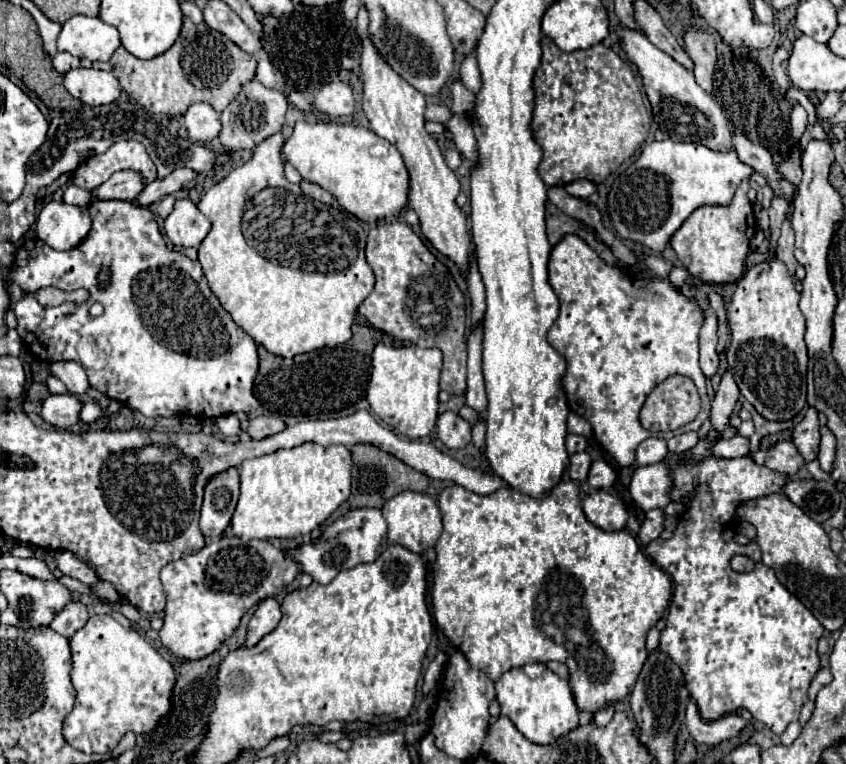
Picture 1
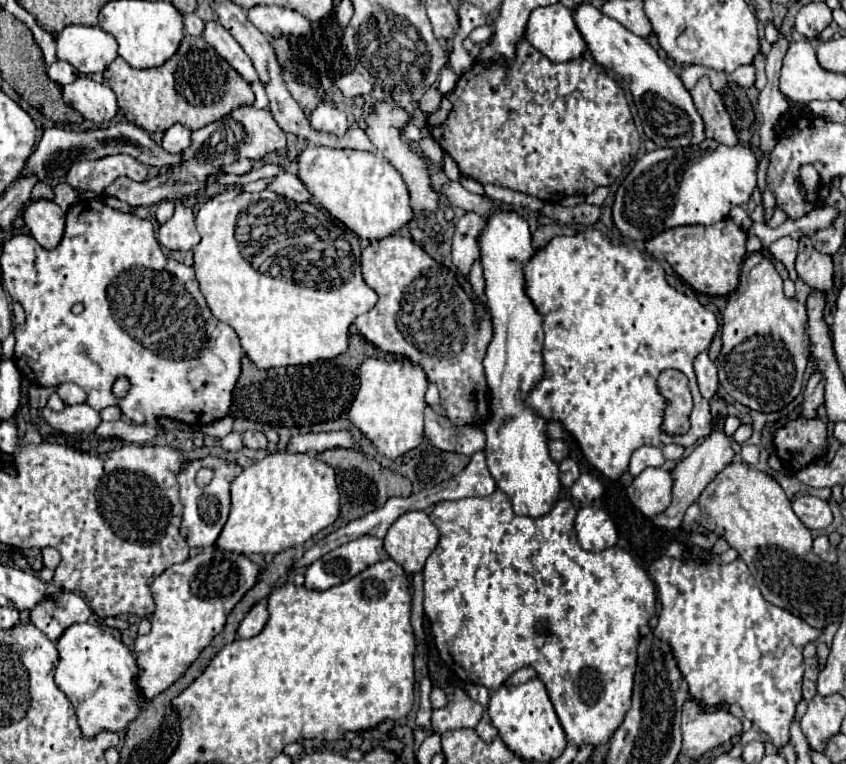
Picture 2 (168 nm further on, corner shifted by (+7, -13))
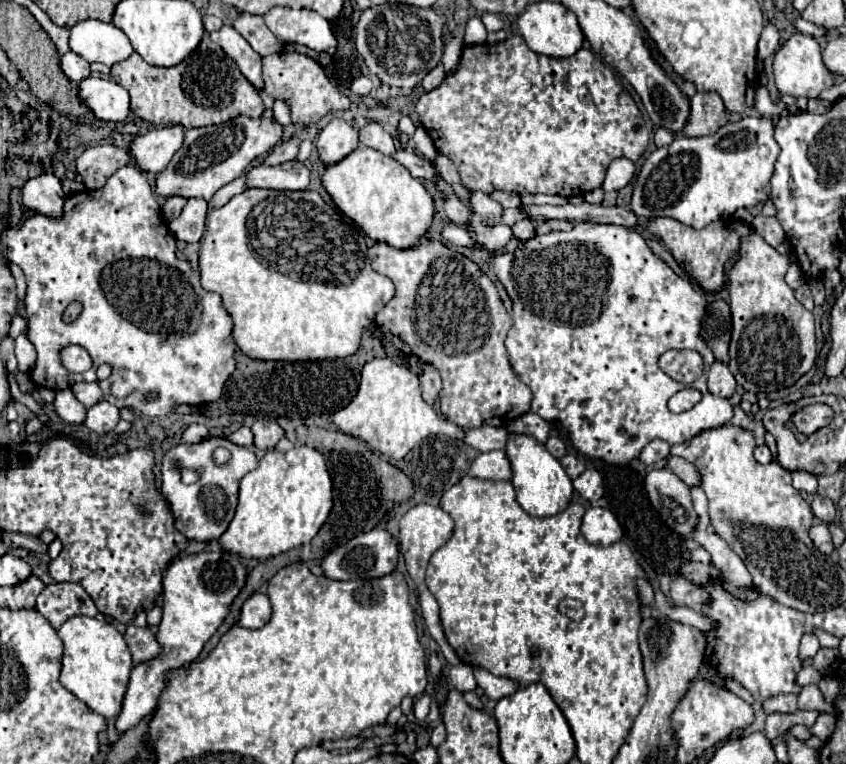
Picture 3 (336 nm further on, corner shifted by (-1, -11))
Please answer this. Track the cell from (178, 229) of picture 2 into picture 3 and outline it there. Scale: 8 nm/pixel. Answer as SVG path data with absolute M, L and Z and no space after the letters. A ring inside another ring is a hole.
M189 199L183 207L183 213L169 223L169 231L175 235L175 239L185 243L195 243L201 239L205 229L205 213L207 213L207 201L205 199Z

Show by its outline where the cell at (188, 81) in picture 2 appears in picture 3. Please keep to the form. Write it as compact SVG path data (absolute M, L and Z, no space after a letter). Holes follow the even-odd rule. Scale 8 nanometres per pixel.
M207 33L199 47L175 67L153 67L133 53L129 59L111 67L111 79L129 91L131 111L153 125L205 127L225 123L237 115L261 117L265 111L257 89Z

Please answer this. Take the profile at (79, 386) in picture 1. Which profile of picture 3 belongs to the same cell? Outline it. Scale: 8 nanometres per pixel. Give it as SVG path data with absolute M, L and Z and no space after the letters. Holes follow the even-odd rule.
M77 383L71 387L71 391L85 407L93 407L103 399L103 391L97 383Z

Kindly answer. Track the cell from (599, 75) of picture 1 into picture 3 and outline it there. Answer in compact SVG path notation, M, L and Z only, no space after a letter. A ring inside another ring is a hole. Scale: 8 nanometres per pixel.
M511 35L511 37L507 37L505 41L499 41L499 43L465 45L463 51L461 51L461 59L459 59L457 69L447 73L439 87L435 87L435 89L431 89L431 91L427 91L419 97L417 115L419 115L419 121L425 127L427 135L433 139L437 151L443 153L445 157L449 157L453 161L453 165L457 167L457 173L461 177L463 187L467 187L469 193L483 191L485 195L489 195L491 191L517 193L517 195L525 195L523 191L527 191L527 193L547 193L547 195L563 195L563 197L583 195L591 189L601 187L601 183L605 179L605 173L607 173L607 167L615 157L629 157L631 161L637 161L641 157L641 153L647 149L647 141L649 141L649 131L645 127L645 121L643 121L635 101L617 83L611 67L607 67L591 49L579 49L571 57L555 59L555 57L533 53L527 47L527 43L521 35Z

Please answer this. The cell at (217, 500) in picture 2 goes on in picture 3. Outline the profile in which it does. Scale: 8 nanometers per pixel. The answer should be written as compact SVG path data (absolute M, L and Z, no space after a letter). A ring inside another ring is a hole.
M209 437L195 445L175 445L171 447L161 461L161 493L171 505L171 513L175 517L175 527L187 537L195 541L213 541L223 535L227 525L231 523L237 507L237 491L243 475L257 467L257 457L251 449L239 447L221 437ZM217 447L227 447L231 451L231 459L225 465L215 465L213 451ZM181 463L185 469L195 469L201 473L201 479L193 485L185 485L181 481L181 473L173 467Z

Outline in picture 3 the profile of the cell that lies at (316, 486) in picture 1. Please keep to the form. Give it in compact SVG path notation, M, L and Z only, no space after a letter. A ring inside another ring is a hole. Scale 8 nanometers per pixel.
M305 445L287 453L271 449L261 457L257 469L243 477L235 517L219 537L219 545L245 559L275 557L309 543L329 517L331 507L331 477L319 451Z

